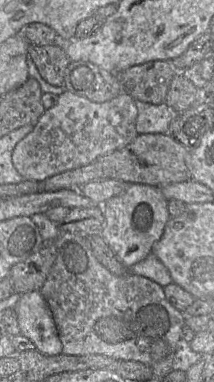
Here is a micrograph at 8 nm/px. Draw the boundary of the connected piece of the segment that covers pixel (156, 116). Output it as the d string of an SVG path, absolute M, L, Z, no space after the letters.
M135 100L138 109L136 130L138 134L167 134L171 121L179 114L166 103L152 104Z

